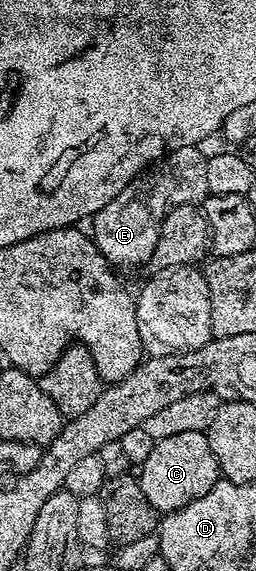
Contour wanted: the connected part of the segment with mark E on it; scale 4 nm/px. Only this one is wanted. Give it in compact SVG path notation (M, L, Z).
M196 145L170 151L141 172L132 183L125 185L125 189L121 189L121 193L117 193L117 197L105 205L105 209L93 216L89 223L89 234L112 268L150 264L157 249L159 230L163 228L169 212L181 205L202 204L207 198L207 155L203 149Z

